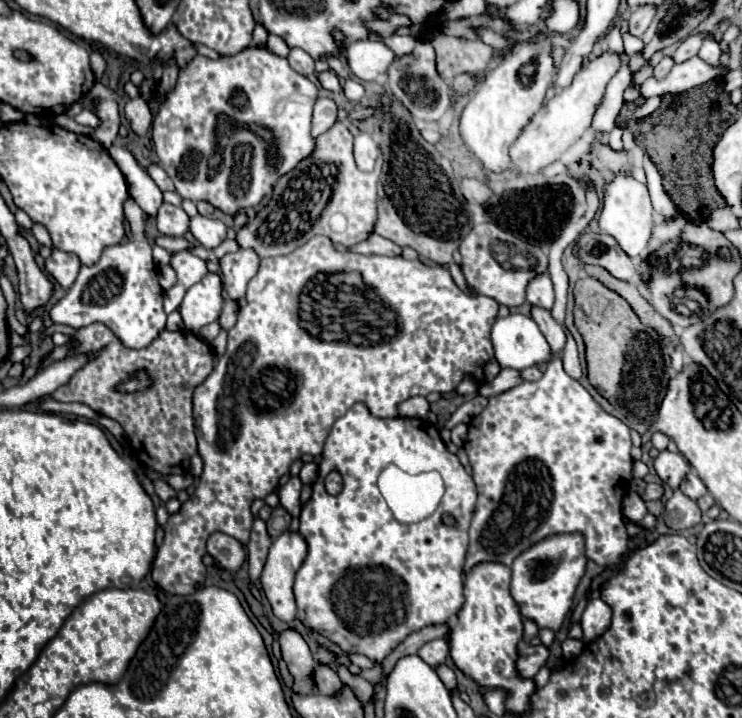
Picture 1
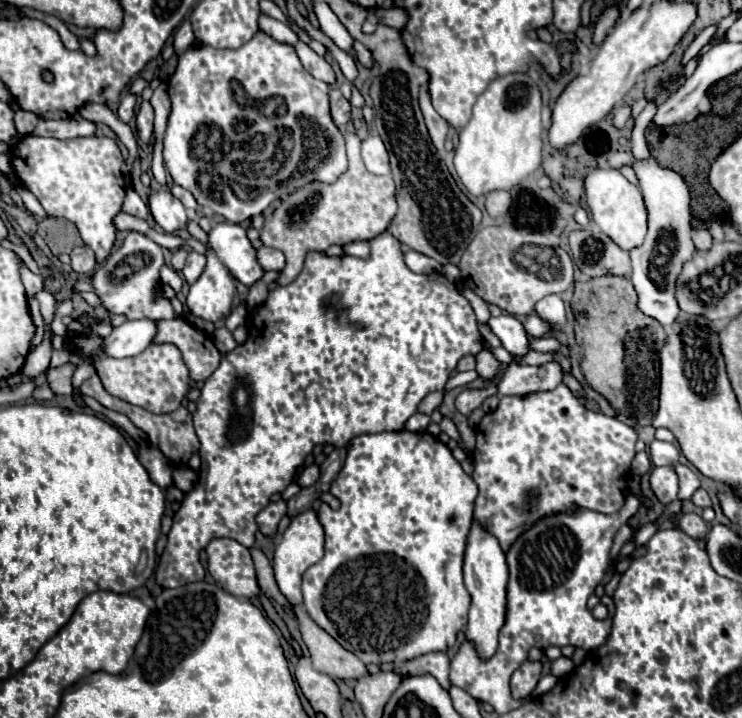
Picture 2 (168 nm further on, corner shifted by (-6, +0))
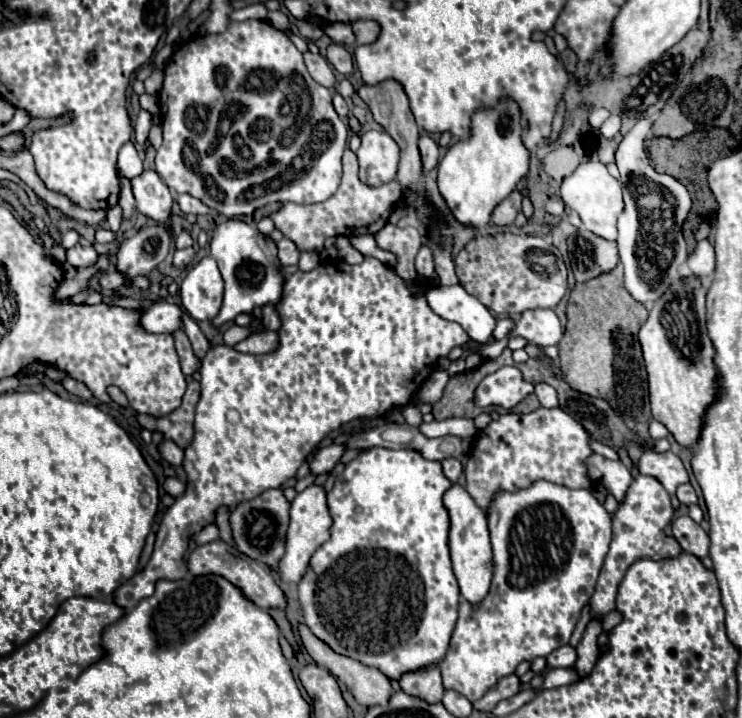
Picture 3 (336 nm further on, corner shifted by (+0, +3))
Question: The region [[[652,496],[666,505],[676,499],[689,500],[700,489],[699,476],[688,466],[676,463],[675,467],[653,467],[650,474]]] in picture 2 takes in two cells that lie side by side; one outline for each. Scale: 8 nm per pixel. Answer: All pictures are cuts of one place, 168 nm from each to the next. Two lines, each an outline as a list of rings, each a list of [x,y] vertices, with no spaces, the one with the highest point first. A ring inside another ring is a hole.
[[[676,463],[675,469],[679,479],[678,498],[681,501],[689,500],[701,487],[699,476],[681,463]]]
[[[653,467],[650,474],[650,487],[652,496],[664,502],[666,505],[678,499],[679,479],[675,467]]]

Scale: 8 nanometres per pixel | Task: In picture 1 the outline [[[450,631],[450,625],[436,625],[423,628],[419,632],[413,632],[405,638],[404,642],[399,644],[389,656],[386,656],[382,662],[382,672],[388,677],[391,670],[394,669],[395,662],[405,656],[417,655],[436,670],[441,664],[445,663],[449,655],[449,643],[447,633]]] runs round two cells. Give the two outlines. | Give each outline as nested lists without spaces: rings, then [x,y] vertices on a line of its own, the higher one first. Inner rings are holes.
[[[436,625],[423,628],[419,632],[413,632],[405,638],[404,642],[399,644],[389,656],[386,656],[382,662],[379,662],[382,666],[382,672],[384,676],[388,677],[391,674],[391,670],[394,669],[395,662],[398,659],[405,658],[405,656],[417,655],[421,646],[425,646],[427,642],[438,638],[448,638],[447,633],[450,631],[450,625]]]
[[[438,638],[427,642],[425,646],[421,646],[417,652],[430,668],[436,670],[441,664],[445,663],[446,657],[449,655],[448,638]]]

